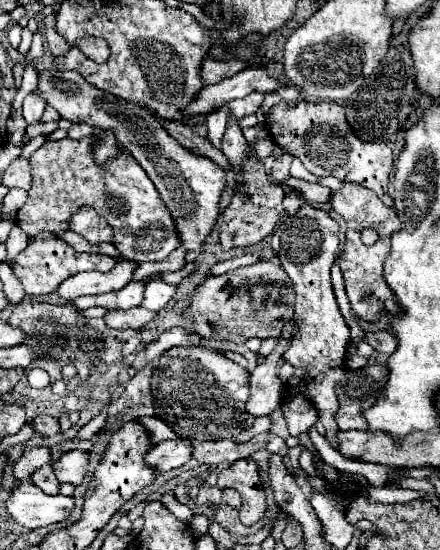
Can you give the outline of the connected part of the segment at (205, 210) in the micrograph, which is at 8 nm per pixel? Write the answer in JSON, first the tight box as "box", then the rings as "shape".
{"box":[38,72,226,250],"shape":[[[44,72],[38,80],[40,94],[44,94],[48,106],[52,106],[62,118],[72,122],[86,122],[100,130],[114,130],[116,142],[120,142],[120,146],[140,162],[164,198],[164,204],[176,220],[182,246],[186,250],[200,250],[210,238],[216,220],[220,218],[218,200],[226,186],[226,172],[210,158],[196,156],[178,140],[174,140],[152,112],[124,98],[116,98],[114,94],[96,90],[96,86],[88,84],[76,72]]]}

